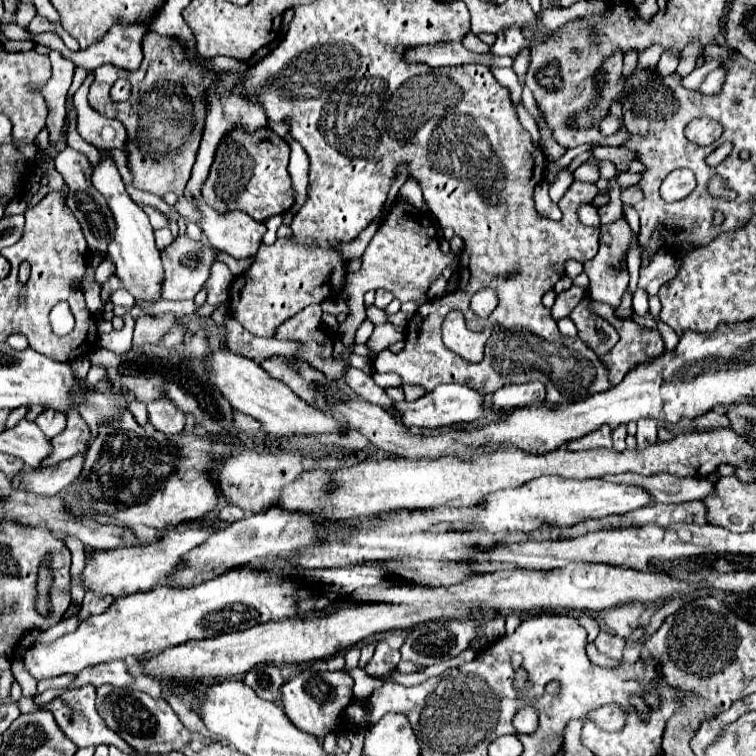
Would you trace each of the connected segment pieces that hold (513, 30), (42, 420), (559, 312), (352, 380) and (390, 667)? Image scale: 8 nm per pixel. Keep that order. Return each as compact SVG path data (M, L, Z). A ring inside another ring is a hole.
M512 25L512 27L506 27L506 29L498 31L496 41L490 47L490 51L494 55L508 55L508 57L512 57L512 55L520 53L524 47L528 47L528 43L522 37L522 31L516 25Z
M46 409L36 417L34 423L42 429L42 433L46 437L52 439L52 437L56 437L58 433L62 433L66 429L66 415L64 413L54 413L52 409L50 411Z
M572 285L568 291L562 291L556 295L556 303L552 307L552 317L558 321L562 317L568 317L570 311L578 305L578 301L584 297L584 289Z
M350 367L350 369L346 369L342 381L344 381L350 389L354 389L354 393L358 393L362 399L366 399L366 401L370 401L370 403L376 403L376 405L384 407L386 411L392 411L392 399L390 399L390 397L384 393L384 389L378 387L378 385L372 381L372 377L366 375L364 371Z
M380 641L374 649L372 661L364 667L364 671L368 671L368 675L372 675L372 677L382 677L382 675L388 675L390 671L394 671L398 663L400 663L400 651L390 649L388 643Z

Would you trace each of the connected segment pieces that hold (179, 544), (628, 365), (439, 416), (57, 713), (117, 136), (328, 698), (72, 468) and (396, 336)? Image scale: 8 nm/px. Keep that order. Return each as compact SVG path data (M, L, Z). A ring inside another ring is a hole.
M188 527L184 531L172 529L162 539L148 545L124 547L124 549L112 549L112 551L94 551L92 559L86 561L86 569L82 575L84 585L86 589L90 587L92 591L100 595L114 595L114 597L124 597L136 591L150 591L158 583L164 583L176 571L184 569L182 557L190 549L202 545L202 541L206 541L214 533L216 533L214 527Z
M592 301L592 311L604 317L614 325L614 329L620 335L620 341L616 347L612 347L610 353L600 357L608 369L610 369L610 381L612 385L618 385L624 375L634 369L638 363L648 361L652 357L658 357L664 351L664 341L658 331L650 331L634 323L632 319L620 319L614 315L612 307L606 303Z
M438 385L438 389L434 389L432 393L426 393L424 397L416 401L394 403L394 411L400 415L402 423L408 427L438 429L438 427L452 427L460 423L472 423L474 419L480 417L482 405L484 405L484 397L480 397L476 391L472 391L466 385Z
M82 685L78 689L70 689L70 691L64 691L60 697L56 697L54 701L50 701L48 705L37 706L33 699L22 696L17 702L17 706L21 713L31 713L38 709L50 709L58 727L62 729L62 733L78 747L90 747L90 745L116 745L122 753L128 753L128 755L138 755L138 751L134 751L126 741L122 741L122 737L118 737L114 731L110 731L106 727L106 723L102 721L102 717L98 715L96 711L96 703L94 703L94 697L96 697L96 689L92 685Z
M88 75L82 87L74 93L74 105L78 111L78 133L88 143L96 145L98 149L122 149L126 151L126 129L116 119L106 119L98 115L86 101L88 87L92 83L92 75Z
M314 669L302 671L300 675L284 683L282 707L288 719L298 729L312 733L322 741L328 731L334 731L340 725L342 713L352 701L352 687L354 687L354 679L346 671L320 671L320 675Z
M78 453L78 457L70 457L66 461L60 461L58 465L22 473L22 487L44 497L56 495L66 489L66 485L72 485L72 481L78 479L78 473L82 473L84 457L86 453Z
M390 323L374 327L374 333L366 341L366 345L370 349L370 359L374 359L388 345L402 341L402 339L404 339L404 327L396 327L396 325L390 325Z

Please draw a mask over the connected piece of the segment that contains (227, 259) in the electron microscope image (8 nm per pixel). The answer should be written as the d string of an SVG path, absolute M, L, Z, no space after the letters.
M219 252L215 257L215 261L223 262L228 265L228 267L230 267L230 271L238 277L242 271L246 271L246 269L252 265L254 257L252 257L252 259L234 259L234 257L226 253Z

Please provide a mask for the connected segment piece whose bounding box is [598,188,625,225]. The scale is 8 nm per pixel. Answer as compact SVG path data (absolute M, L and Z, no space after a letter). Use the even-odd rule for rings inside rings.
M614 188L609 194L610 203L598 208L601 224L608 224L624 217L623 205L620 203L621 189Z

